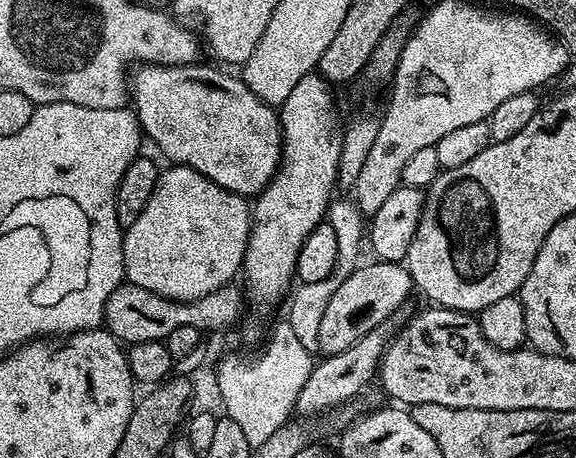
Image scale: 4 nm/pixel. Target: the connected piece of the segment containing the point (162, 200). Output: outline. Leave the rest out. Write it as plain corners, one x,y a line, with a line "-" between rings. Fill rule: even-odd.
172,164
168,166
168,169
165,167
154,186
154,194
150,194
150,202
146,202
146,210
142,210
142,214
138,214
138,218
134,218
132,225
124,232
124,275
127,283
137,284
162,298
170,298
171,300
206,298
206,294
218,290
223,284
233,283
237,279
235,276
238,276
244,267
244,255
247,250
248,235
252,231
252,224
253,217
250,215
250,204
245,197
218,186
218,182
212,182
210,178
206,178
193,168
187,168
181,164

